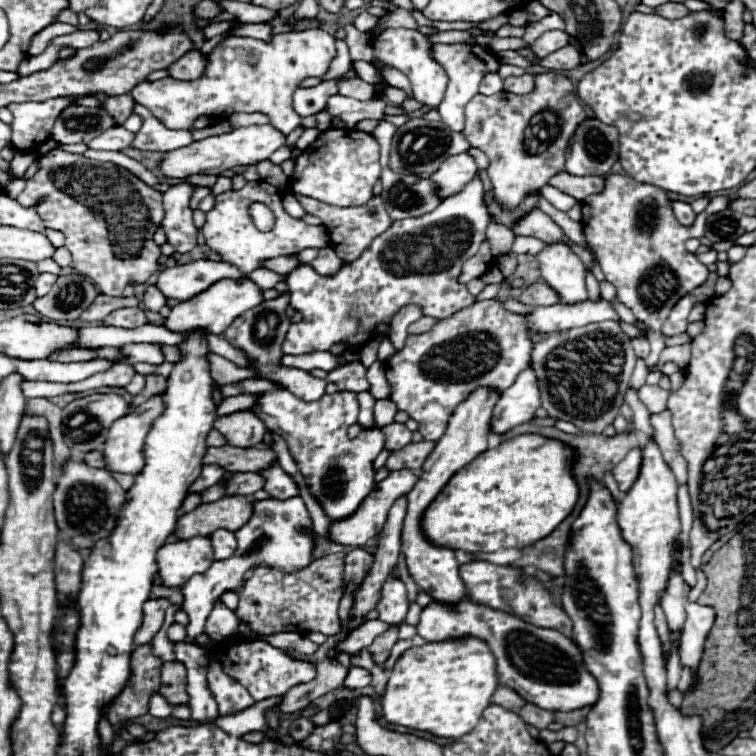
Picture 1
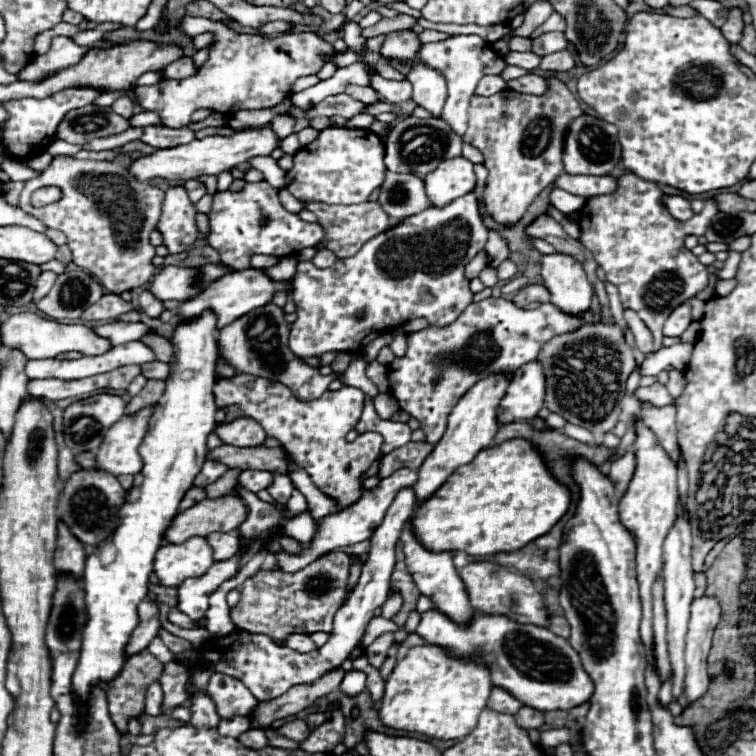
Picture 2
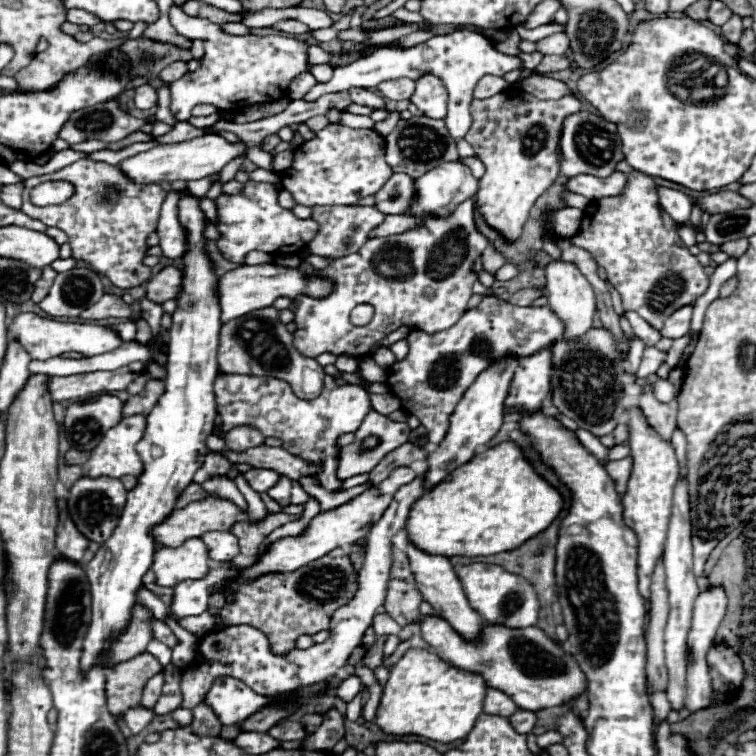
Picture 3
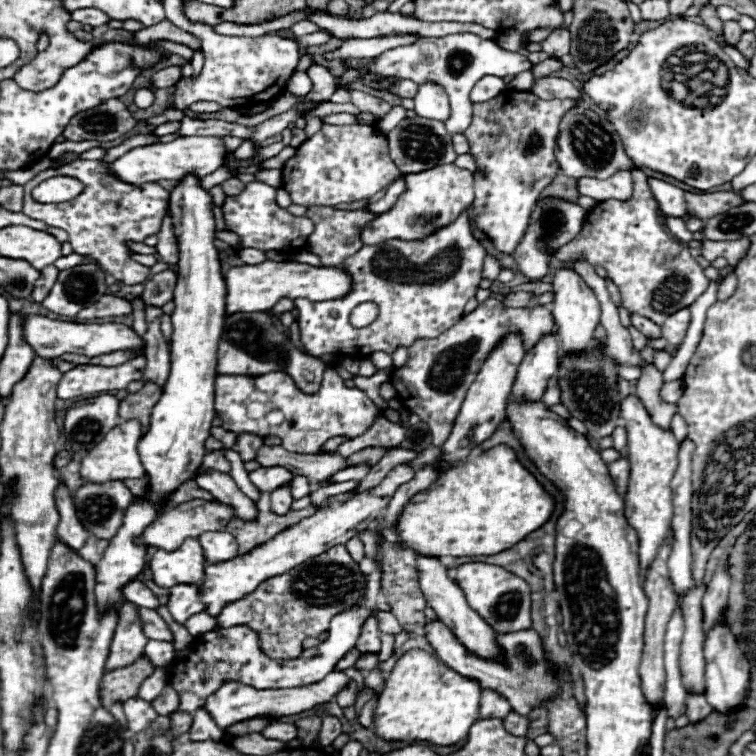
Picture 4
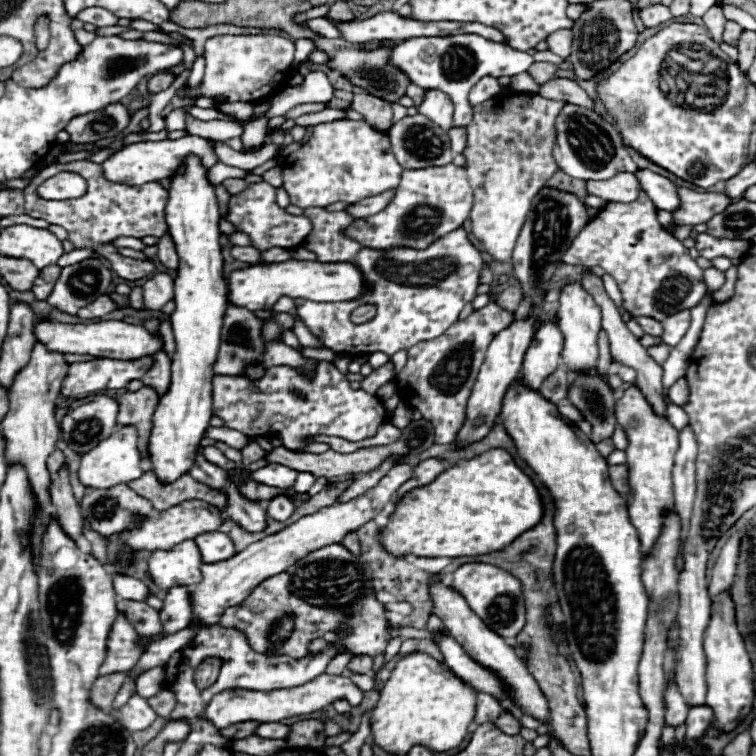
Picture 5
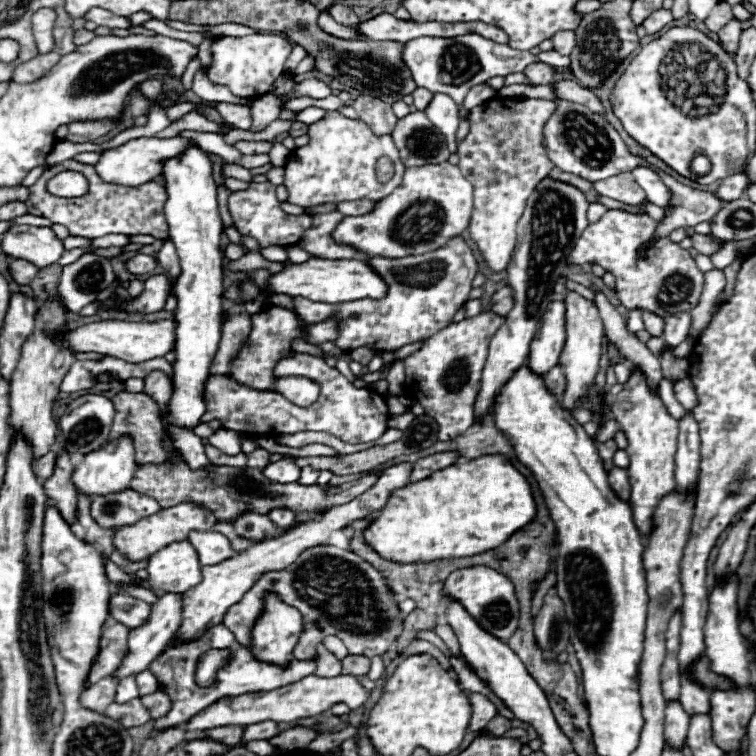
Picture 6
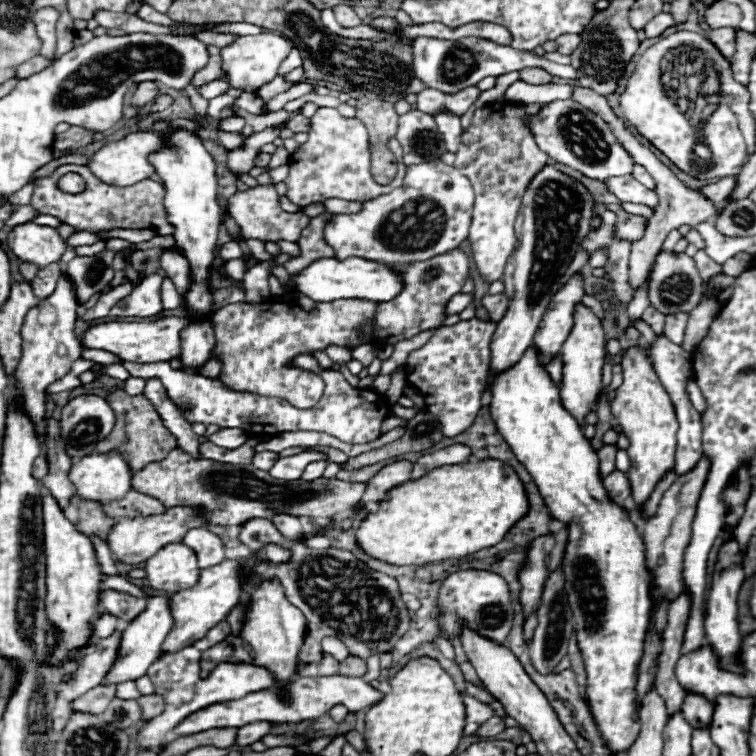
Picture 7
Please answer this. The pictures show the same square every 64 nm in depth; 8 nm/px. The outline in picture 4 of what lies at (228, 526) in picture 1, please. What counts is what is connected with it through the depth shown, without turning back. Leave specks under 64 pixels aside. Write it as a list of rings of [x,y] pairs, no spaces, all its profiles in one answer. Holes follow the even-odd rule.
[[[192,500],[192,502],[186,502],[178,508],[170,508],[164,514],[160,514],[150,524],[150,528],[144,530],[144,536],[138,542],[148,544],[148,546],[156,546],[156,548],[162,548],[162,550],[176,550],[176,548],[180,548],[180,544],[186,538],[198,538],[204,532],[224,530],[234,516],[236,516],[234,508],[228,506],[228,504],[222,504],[218,500]]]

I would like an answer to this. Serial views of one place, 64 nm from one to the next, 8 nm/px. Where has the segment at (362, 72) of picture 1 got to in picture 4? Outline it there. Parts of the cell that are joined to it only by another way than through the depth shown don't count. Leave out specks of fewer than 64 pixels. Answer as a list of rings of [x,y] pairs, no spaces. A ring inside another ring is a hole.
[[[398,80],[394,84],[394,96],[398,98],[414,98],[418,92],[418,84],[410,82],[410,80]]]

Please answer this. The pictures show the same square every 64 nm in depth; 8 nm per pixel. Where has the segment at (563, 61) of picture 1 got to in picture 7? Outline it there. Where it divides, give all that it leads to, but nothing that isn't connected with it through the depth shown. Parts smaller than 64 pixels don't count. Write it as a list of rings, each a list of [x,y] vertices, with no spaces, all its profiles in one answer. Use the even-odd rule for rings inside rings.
[[[526,68],[520,72],[520,78],[528,84],[550,84],[552,76],[548,72],[542,72],[542,68]]]

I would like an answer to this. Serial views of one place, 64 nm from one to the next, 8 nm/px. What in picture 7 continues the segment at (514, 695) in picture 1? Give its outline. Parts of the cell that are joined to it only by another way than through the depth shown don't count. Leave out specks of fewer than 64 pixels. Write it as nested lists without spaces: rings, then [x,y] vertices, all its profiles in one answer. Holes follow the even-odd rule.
[[[464,696],[464,704],[466,704],[466,726],[464,726],[464,734],[474,734],[486,720],[490,720],[494,716],[494,710],[472,698],[472,696]]]

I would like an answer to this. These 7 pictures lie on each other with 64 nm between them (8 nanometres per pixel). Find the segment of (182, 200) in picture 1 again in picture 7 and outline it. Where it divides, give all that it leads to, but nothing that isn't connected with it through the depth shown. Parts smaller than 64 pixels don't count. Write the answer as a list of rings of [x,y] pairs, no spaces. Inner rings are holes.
[[[164,248],[160,254],[160,264],[166,276],[174,282],[176,290],[184,294],[188,288],[188,262],[174,248]]]

